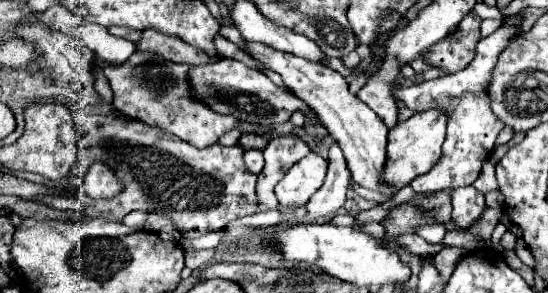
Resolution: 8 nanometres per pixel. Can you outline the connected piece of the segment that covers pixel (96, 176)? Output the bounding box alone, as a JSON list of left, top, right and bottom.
[82,163,120,199]

